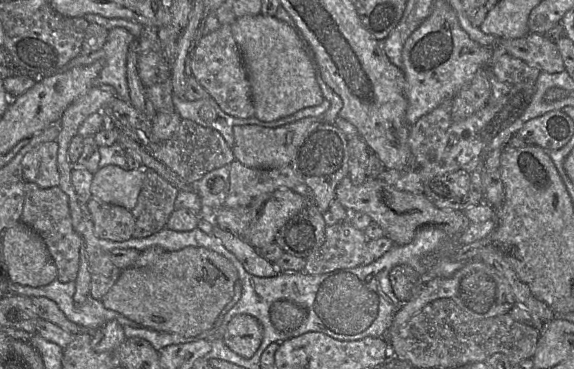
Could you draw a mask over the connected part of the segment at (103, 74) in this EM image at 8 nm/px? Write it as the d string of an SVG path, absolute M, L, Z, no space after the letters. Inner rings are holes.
M114 27L109 30L106 43L100 50L89 55L78 55L65 65L63 71L104 59L105 66L97 77L96 85L111 85L118 98L130 102L126 62L128 49L135 39L126 28Z

